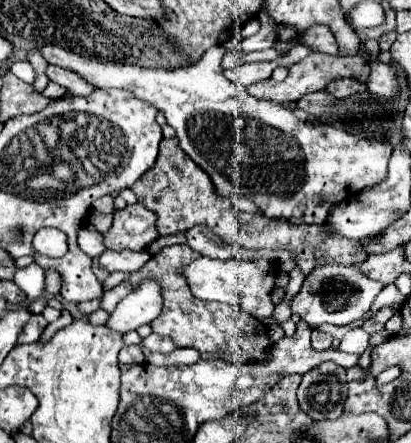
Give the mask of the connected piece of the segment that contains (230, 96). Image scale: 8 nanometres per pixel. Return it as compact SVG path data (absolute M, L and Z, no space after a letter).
M45 45L45 47L41 49L41 53L43 53L43 57L47 59L47 63L57 65L57 67L63 67L63 69L71 69L71 71L79 73L79 77L87 79L93 87L99 87L99 89L103 89L103 87L127 89L127 91L133 91L139 99L145 99L145 101L149 101L149 103L155 103L155 107L165 113L167 123L175 129L175 135L177 135L177 139L179 139L181 149L183 149L205 173L209 173L209 177L211 177L217 193L219 193L219 195L225 195L225 197L231 197L231 195L235 195L235 193L247 193L249 199L259 207L259 211L261 211L265 217L269 217L269 219L287 219L287 221L291 221L291 223L307 223L307 225L319 223L319 225L321 225L321 223L325 223L325 219L327 219L327 215L329 215L329 211L331 211L331 207L333 207L335 203L341 203L341 201L345 201L345 199L351 199L351 197L357 195L359 191L363 191L363 189L367 189L367 187L373 187L375 183L381 183L381 179L387 177L387 165L389 165L389 157L391 157L391 151L393 151L393 147L389 145L389 141L365 141L365 139L359 139L359 137L355 137L355 135L351 135L351 133L347 133L347 131L343 131L343 129L337 129L337 127L333 127L333 125L323 125L323 123L313 123L313 121L307 121L307 119L299 119L299 117L295 117L287 107L279 105L279 103L275 103L275 101L263 101L263 99L251 97L245 89L241 89L241 87L237 87L235 83L231 83L229 79L225 79L223 71L221 71L221 59L223 59L223 55L225 55L225 47L221 47L221 45L215 45L215 47L211 47L207 53L203 53L203 57L201 57L195 65L189 65L187 69L173 69L173 71L167 71L167 69L143 69L143 67L135 67L135 65L127 65L127 63L111 63L111 61L109 61L109 63L101 63L101 61L89 59L89 57L85 57L85 55L67 51L67 49L59 47L59 45Z

